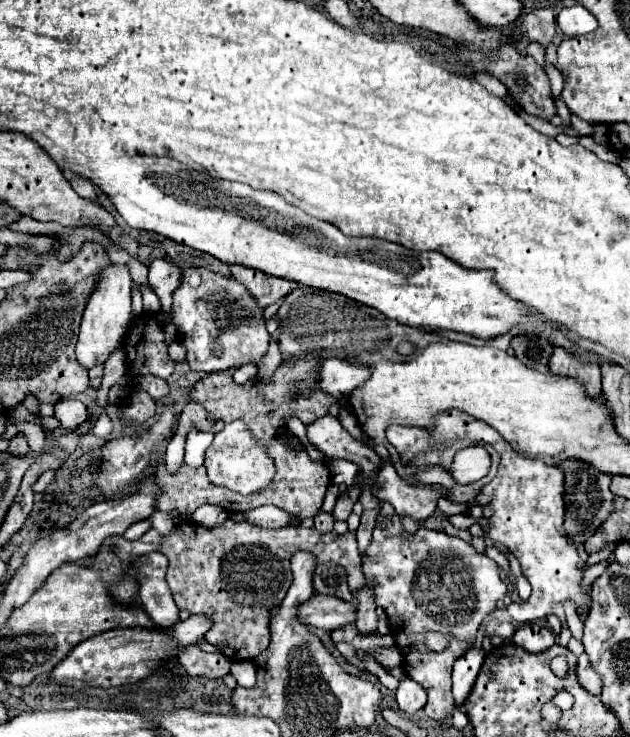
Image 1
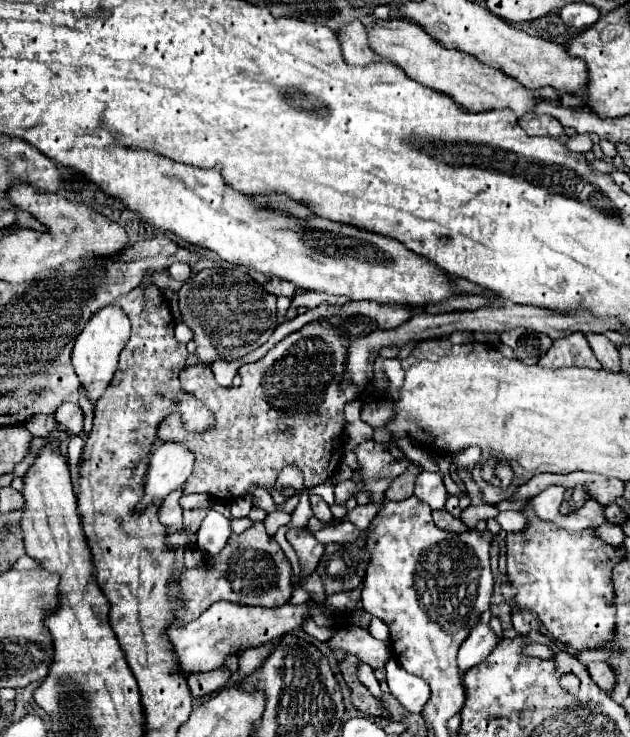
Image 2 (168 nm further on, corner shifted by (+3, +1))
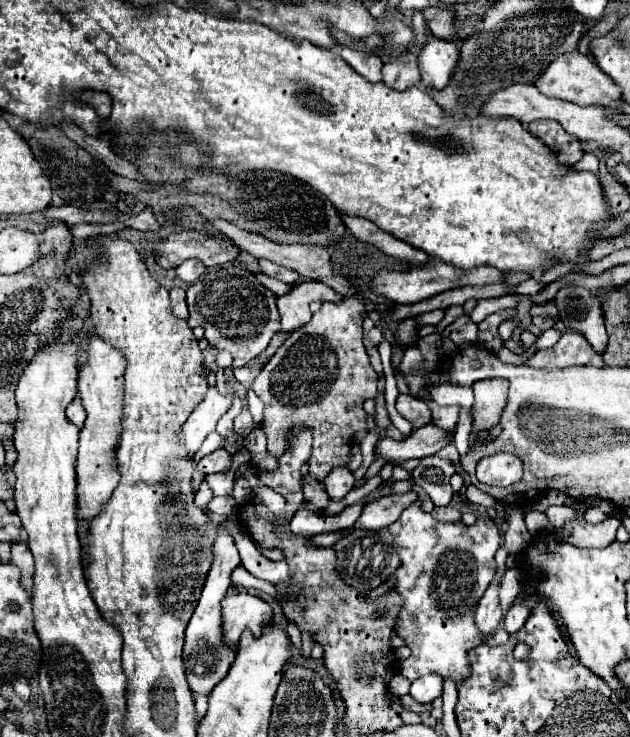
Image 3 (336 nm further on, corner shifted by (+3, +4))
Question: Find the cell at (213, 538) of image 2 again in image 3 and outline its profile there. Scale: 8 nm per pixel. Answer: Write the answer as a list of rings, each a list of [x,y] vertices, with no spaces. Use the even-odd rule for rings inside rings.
[[[220,526],[218,530],[218,538],[216,544],[212,548],[214,552],[214,562],[212,562],[212,570],[208,572],[200,602],[186,626],[186,634],[184,634],[184,650],[182,650],[182,658],[184,658],[184,670],[186,670],[186,680],[188,686],[192,690],[192,694],[204,694],[210,696],[210,690],[214,690],[214,686],[226,678],[232,662],[236,660],[236,650],[230,650],[230,646],[222,646],[222,612],[220,612],[220,602],[224,600],[228,588],[232,586],[232,572],[236,566],[240,566],[240,554],[232,542],[232,536],[228,534],[226,526]]]

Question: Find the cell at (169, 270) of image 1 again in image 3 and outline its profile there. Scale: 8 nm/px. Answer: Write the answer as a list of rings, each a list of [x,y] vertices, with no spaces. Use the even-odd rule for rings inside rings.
[[[186,260],[186,262],[182,262],[182,264],[176,268],[178,278],[182,278],[182,280],[188,282],[188,284],[194,284],[204,272],[206,272],[206,266],[204,266],[202,262],[198,262],[198,260]]]

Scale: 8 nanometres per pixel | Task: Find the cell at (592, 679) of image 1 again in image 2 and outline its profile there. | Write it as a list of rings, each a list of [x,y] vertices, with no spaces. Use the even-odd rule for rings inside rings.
[[[590,663],[588,665],[588,673],[590,673],[592,681],[602,691],[606,691],[606,693],[612,691],[612,687],[614,687],[614,673],[612,673],[610,665],[606,665],[606,663]]]

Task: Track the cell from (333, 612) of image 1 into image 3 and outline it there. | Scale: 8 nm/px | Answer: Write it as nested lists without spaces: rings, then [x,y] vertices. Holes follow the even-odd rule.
[[[238,592],[222,600],[222,616],[224,642],[236,648],[244,630],[250,630],[254,636],[258,636],[262,628],[272,622],[272,608],[254,594]]]

